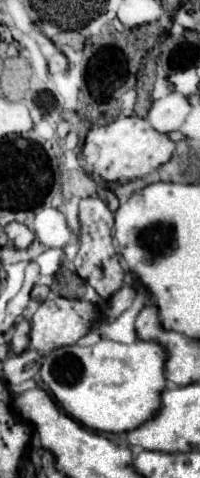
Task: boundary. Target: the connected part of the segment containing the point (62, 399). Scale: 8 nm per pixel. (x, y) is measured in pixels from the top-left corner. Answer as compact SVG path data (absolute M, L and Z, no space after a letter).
M102 339L92 347L68 345L54 349L52 353L42 357L40 377L50 387L62 409L84 427L106 433L126 433L140 427L160 409L160 391L166 385L164 381L164 351L160 345L152 345L152 341L134 341L132 345L116 343L110 339Z

